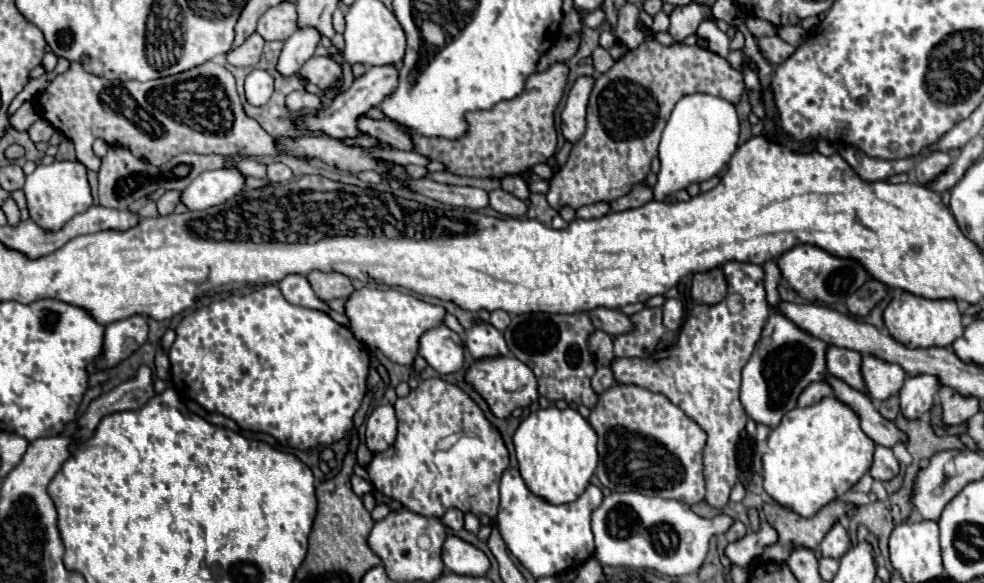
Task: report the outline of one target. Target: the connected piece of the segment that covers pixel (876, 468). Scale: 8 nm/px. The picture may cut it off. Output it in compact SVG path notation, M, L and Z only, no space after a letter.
M876 445L874 461L872 461L872 467L870 467L870 475L874 479L878 479L878 481L888 481L896 473L898 473L898 461L896 461L892 449Z

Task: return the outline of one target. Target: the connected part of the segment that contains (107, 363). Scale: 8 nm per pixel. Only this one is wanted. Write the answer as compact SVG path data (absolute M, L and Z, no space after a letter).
M132 315L122 321L106 325L102 355L96 359L98 369L116 367L120 361L128 359L148 337L148 325L142 315Z

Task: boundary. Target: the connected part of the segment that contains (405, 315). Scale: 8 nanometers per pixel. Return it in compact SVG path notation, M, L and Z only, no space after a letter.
M370 286L354 291L346 303L346 315L350 319L350 331L368 347L380 349L392 363L412 365L418 355L418 343L424 331L444 323L446 309L440 305L426 303L411 292L392 287Z

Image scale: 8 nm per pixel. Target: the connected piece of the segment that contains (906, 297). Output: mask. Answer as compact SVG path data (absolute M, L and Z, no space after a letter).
M906 291L898 299L892 299L884 309L884 325L896 341L910 349L948 347L964 333L962 315L954 299L924 299Z

